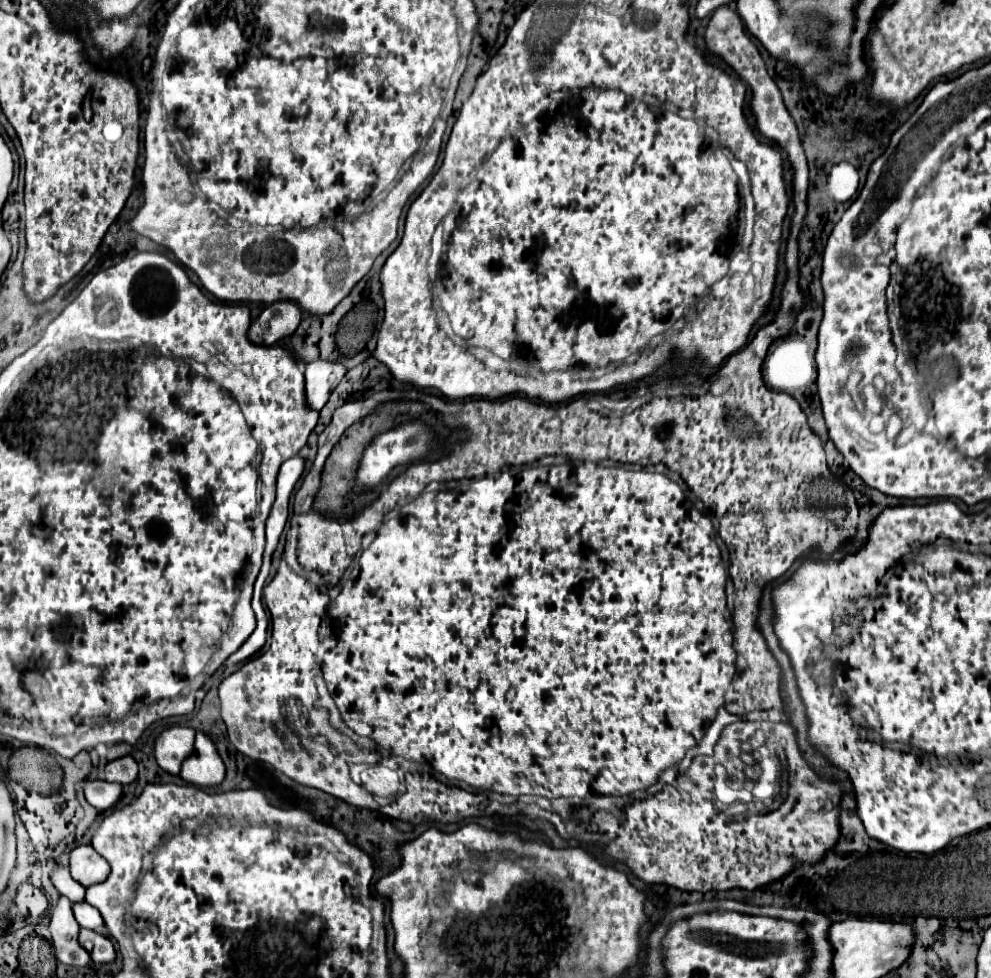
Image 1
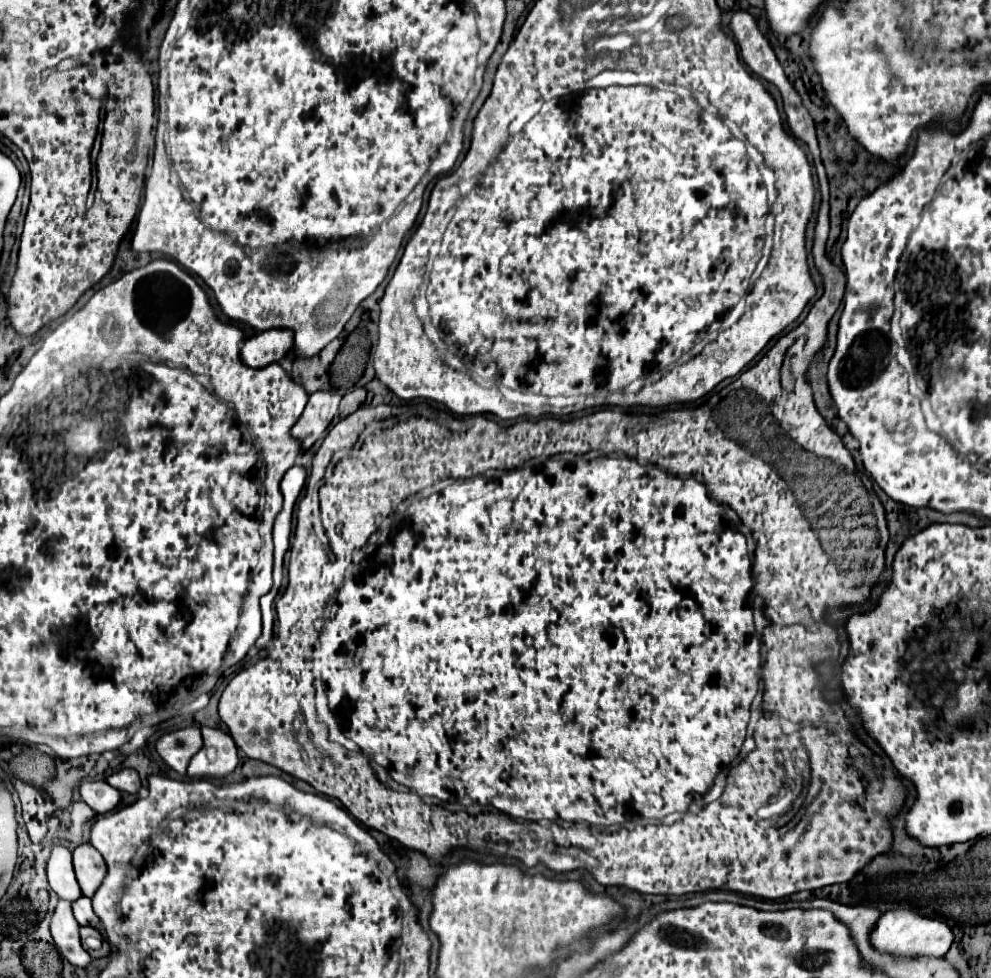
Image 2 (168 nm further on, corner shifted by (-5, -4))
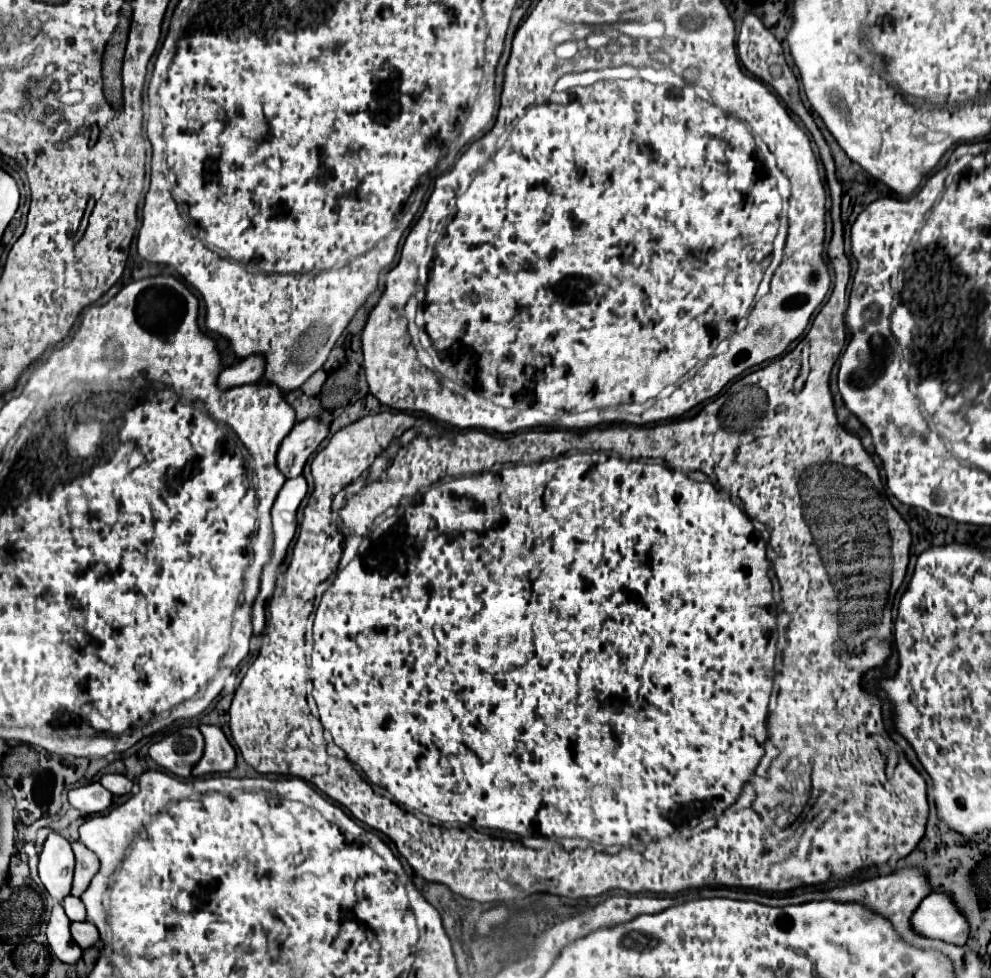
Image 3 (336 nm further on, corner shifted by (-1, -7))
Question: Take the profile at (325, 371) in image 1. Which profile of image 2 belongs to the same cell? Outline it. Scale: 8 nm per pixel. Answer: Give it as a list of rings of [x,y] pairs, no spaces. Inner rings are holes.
[[[319,389],[309,395],[305,411],[291,429],[291,435],[301,439],[303,449],[309,449],[315,441],[323,437],[331,419],[337,415],[339,401],[341,395],[335,389]]]

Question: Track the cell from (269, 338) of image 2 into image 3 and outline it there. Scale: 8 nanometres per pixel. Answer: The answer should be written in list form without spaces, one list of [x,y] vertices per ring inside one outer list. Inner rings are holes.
[[[249,356],[245,360],[239,360],[231,368],[225,368],[217,378],[217,386],[221,390],[229,390],[229,388],[243,386],[243,384],[255,384],[261,380],[263,370],[265,370],[263,358],[261,356]]]

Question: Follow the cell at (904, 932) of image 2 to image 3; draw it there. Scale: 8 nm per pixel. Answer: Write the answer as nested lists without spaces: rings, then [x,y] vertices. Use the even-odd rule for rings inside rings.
[[[933,892],[921,902],[921,908],[913,914],[913,930],[951,944],[965,944],[969,938],[965,914],[945,892]]]

